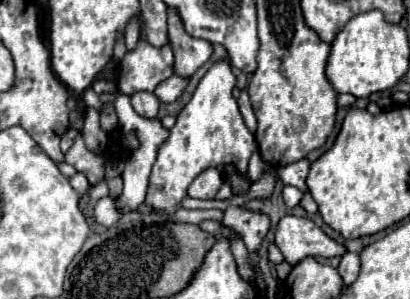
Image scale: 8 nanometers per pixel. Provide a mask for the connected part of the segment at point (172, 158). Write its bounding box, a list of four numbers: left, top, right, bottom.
[146,62,256,212]

